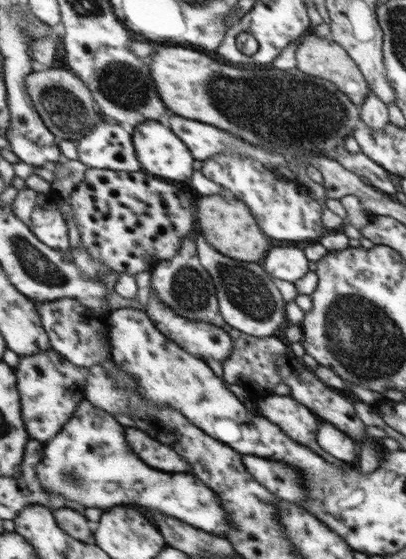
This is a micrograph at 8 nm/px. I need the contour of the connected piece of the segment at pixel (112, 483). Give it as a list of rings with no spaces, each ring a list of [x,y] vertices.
[[[83,397],[63,431],[45,443],[43,457],[35,465],[42,489],[77,501],[83,507],[107,509],[127,503],[157,509],[201,531],[225,538],[231,531],[231,520],[221,509],[217,495],[213,499],[213,491],[205,483],[197,483],[190,472],[173,475],[145,465],[127,445],[123,431],[125,427],[121,427],[115,416]]]

